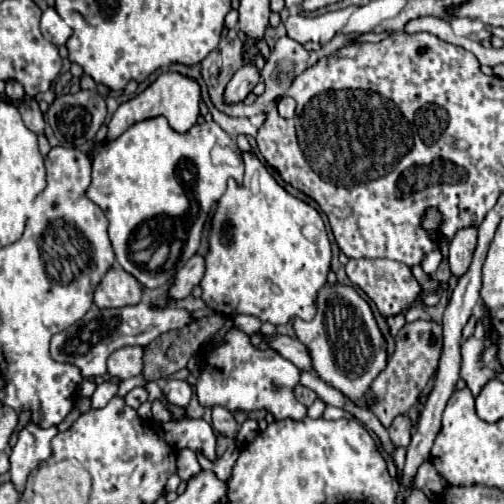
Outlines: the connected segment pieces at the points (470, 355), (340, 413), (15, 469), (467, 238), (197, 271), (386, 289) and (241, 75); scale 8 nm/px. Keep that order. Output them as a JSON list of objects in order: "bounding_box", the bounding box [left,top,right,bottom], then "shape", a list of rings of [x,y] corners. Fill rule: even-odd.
[{"bounding_box":[461,336,503,396],"shape":[[[471,336],[461,346],[461,378],[467,382],[467,388],[473,396],[481,392],[481,388],[495,378],[495,372],[503,370],[501,364],[495,358],[497,348],[489,346],[485,348],[485,342],[481,338]]]},{"bounding_box":[324,405,354,420],"shape":[[[326,405],[324,418],[327,420],[335,420],[340,418],[353,419],[354,416],[342,408],[338,408],[332,405]]]},{"bounding_box":[11,422,57,492],"shape":[[[33,422],[19,430],[19,440],[11,454],[11,482],[19,492],[23,492],[29,472],[51,456],[51,438],[55,434],[57,428],[39,428]]]},{"bounding_box":[449,228,477,276],"shape":[[[461,228],[449,242],[449,268],[455,276],[467,272],[471,264],[471,256],[477,244],[477,228]]]},{"bounding_box":[169,254,205,298],"shape":[[[195,254],[191,256],[191,260],[187,260],[187,264],[177,272],[175,276],[175,284],[169,290],[171,298],[185,298],[191,294],[191,290],[201,282],[205,272],[205,258]]]},{"bounding_box":[345,258,421,318],"shape":[[[351,258],[347,264],[345,264],[345,270],[347,270],[347,276],[349,280],[359,286],[377,306],[377,310],[387,318],[387,316],[395,316],[399,312],[405,312],[411,308],[411,304],[415,302],[421,286],[419,282],[413,278],[409,266],[397,262],[397,260],[387,260],[387,258]]]},{"bounding_box":[225,64,261,102],"shape":[[[245,64],[235,72],[231,82],[225,88],[225,102],[241,102],[245,96],[255,88],[255,84],[261,80],[261,70],[255,64]]]}]

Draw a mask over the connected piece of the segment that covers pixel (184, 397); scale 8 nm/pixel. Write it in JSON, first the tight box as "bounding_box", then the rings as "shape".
{"bounding_box":[163,380,191,406],"shape":[[[167,380],[163,394],[171,404],[187,406],[191,400],[191,386],[185,380]]]}

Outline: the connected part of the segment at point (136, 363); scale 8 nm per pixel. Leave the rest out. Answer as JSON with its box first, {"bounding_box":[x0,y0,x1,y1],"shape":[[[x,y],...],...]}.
{"bounding_box":[107,346,143,380],"shape":[[[139,346],[117,348],[107,358],[107,372],[115,378],[121,378],[121,380],[137,376],[143,370],[141,356],[143,356],[143,348],[139,348]]]}

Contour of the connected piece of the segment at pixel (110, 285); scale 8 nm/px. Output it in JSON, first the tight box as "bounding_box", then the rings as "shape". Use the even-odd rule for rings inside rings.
{"bounding_box":[95,268,141,308],"shape":[[[111,268],[101,284],[95,290],[95,306],[97,308],[121,308],[141,302],[141,284],[123,268]]]}

